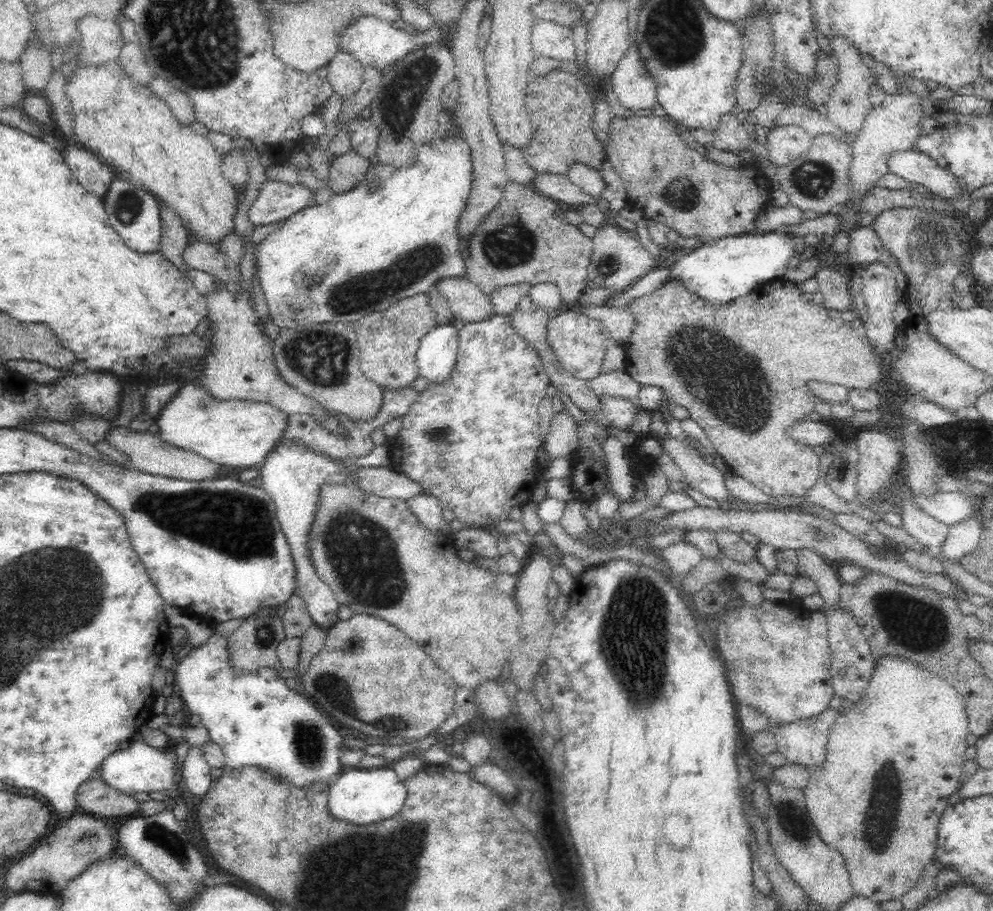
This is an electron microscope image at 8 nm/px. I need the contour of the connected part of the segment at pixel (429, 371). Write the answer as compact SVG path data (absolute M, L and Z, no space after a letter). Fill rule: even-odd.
M452 323L434 327L421 338L416 352L419 376L430 383L444 382L454 368L458 346L458 330Z

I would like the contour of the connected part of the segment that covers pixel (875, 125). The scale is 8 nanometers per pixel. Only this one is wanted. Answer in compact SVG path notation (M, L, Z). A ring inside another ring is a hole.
M910 91L888 93L880 105L866 115L862 128L857 133L853 148L852 162L849 168L851 186L854 186L855 197L852 202L858 202L860 193L869 193L879 184L879 180L886 173L890 173L888 159L891 154L912 149L914 141L921 133L921 118L926 112L922 110L922 99L912 95Z

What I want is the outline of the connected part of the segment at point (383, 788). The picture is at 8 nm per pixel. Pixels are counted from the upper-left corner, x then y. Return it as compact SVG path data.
M388 765L378 769L353 768L338 774L336 779L328 785L327 807L332 817L352 824L372 824L378 820L388 820L398 814L404 806L406 789L394 769Z

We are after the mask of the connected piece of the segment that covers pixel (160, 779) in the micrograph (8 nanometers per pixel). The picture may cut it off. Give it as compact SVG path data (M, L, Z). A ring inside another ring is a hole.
M130 740L126 749L113 752L108 758L105 758L96 776L99 775L108 786L128 796L133 796L137 792L145 792L149 795L152 792L163 791L166 796L174 798L174 796L180 796L182 792L190 794L182 778L179 781L176 780L177 771L182 772L183 768L183 765L177 767L177 763L176 751L173 747L157 749L148 746L142 740Z

